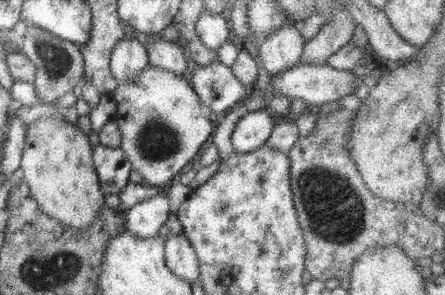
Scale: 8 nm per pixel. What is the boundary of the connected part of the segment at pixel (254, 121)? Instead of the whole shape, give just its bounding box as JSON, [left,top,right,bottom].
[231,109,276,153]

